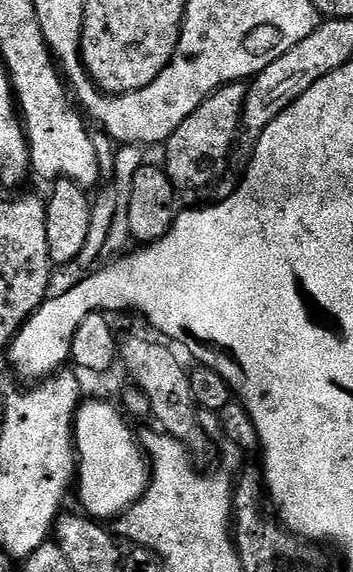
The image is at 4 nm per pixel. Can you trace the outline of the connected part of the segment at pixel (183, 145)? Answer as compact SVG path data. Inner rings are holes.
M217 95L206 96L184 122L167 140L166 161L164 167L174 187L174 195L186 206L206 206L215 199L222 188L222 179L226 176L226 167L230 164L230 151L234 148L234 139L240 133L241 111L218 112Z

